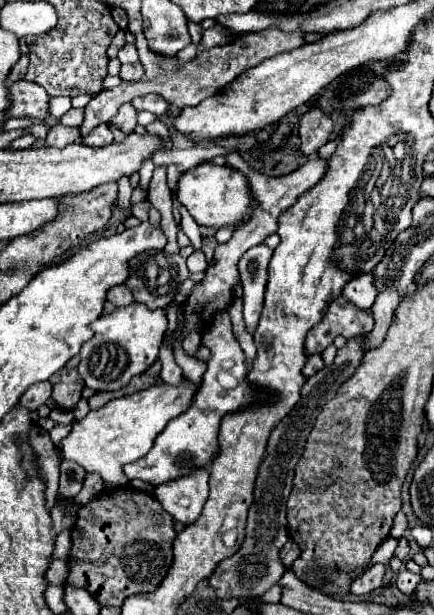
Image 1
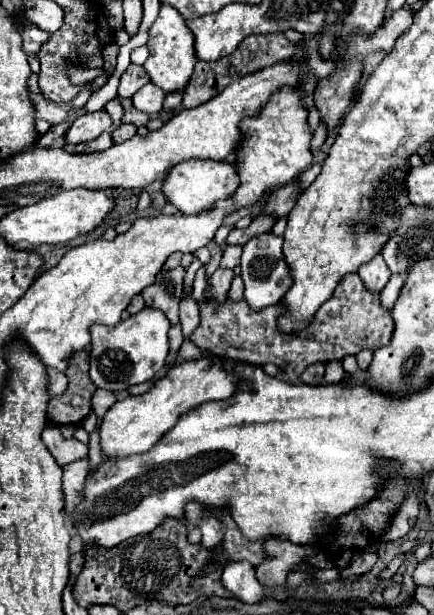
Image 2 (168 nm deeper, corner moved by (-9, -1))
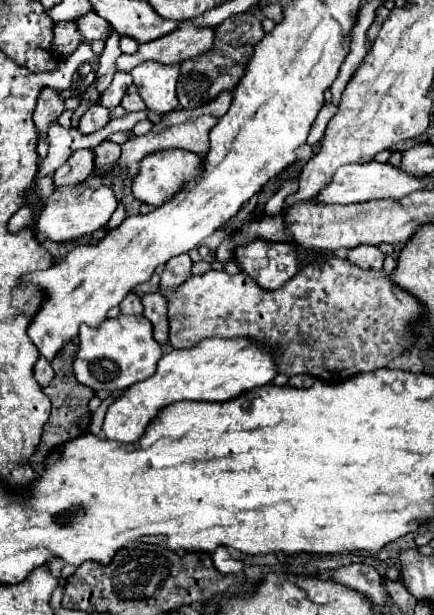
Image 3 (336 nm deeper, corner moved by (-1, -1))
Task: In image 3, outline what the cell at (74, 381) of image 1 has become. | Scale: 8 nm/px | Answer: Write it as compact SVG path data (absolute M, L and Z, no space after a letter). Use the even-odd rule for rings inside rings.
M73 345L73 347L65 347L65 349L61 349L61 351L55 355L55 359L51 361L53 371L55 371L55 377L53 377L51 385L47 385L43 391L51 397L53 409L51 409L49 421L47 421L45 427L43 427L41 445L39 445L37 453L35 453L35 457L31 459L31 463L35 465L35 469L43 469L43 461L45 461L45 457L47 457L55 447L63 445L63 443L69 441L69 439L75 439L75 437L87 433L87 429L89 429L91 411L89 411L87 403L89 403L89 399L95 395L95 391L93 391L91 387L81 385L81 383L75 379L75 373L73 373L75 353L77 353L77 345Z

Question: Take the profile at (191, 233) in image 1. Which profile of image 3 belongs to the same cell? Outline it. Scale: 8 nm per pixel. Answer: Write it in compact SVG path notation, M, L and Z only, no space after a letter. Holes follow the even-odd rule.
M187 253L169 259L165 265L165 271L161 273L161 291L167 293L177 289L181 283L185 283L191 277L191 267L193 267L193 261Z

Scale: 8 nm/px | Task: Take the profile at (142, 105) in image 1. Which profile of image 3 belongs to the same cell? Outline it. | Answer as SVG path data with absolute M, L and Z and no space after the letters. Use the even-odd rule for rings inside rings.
M131 85L131 87L127 89L127 93L125 93L125 97L123 97L121 105L125 107L125 111L127 111L127 113L145 109L145 103L139 99L139 93L137 93L137 87L135 87L135 85Z

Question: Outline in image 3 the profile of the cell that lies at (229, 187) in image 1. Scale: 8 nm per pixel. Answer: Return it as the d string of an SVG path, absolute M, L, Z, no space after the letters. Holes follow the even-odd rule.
M171 149L171 151L157 151L153 155L147 155L141 161L139 173L133 179L133 195L141 203L147 203L151 207L161 207L163 203L171 201L183 187L191 181L197 179L203 173L203 157L191 153L191 151L181 151L181 149Z

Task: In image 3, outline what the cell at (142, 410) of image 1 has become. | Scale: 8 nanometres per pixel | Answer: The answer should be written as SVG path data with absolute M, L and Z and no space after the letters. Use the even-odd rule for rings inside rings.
M245 337L203 339L191 349L173 349L157 363L155 375L131 385L107 409L103 433L109 441L135 443L159 411L177 401L229 401L237 395L273 381L277 375L271 351Z

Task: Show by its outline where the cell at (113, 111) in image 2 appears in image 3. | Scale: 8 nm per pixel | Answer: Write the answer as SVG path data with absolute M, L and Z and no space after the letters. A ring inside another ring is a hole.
M113 31L109 37L107 37L107 41L105 41L105 49L103 49L103 53L99 55L99 71L97 71L97 91L99 93L103 93L109 85L111 85L111 79L113 79L113 75L115 75L115 71L117 71L117 67L115 67L115 61L117 61L117 57L119 57L119 35L117 35L117 31Z

